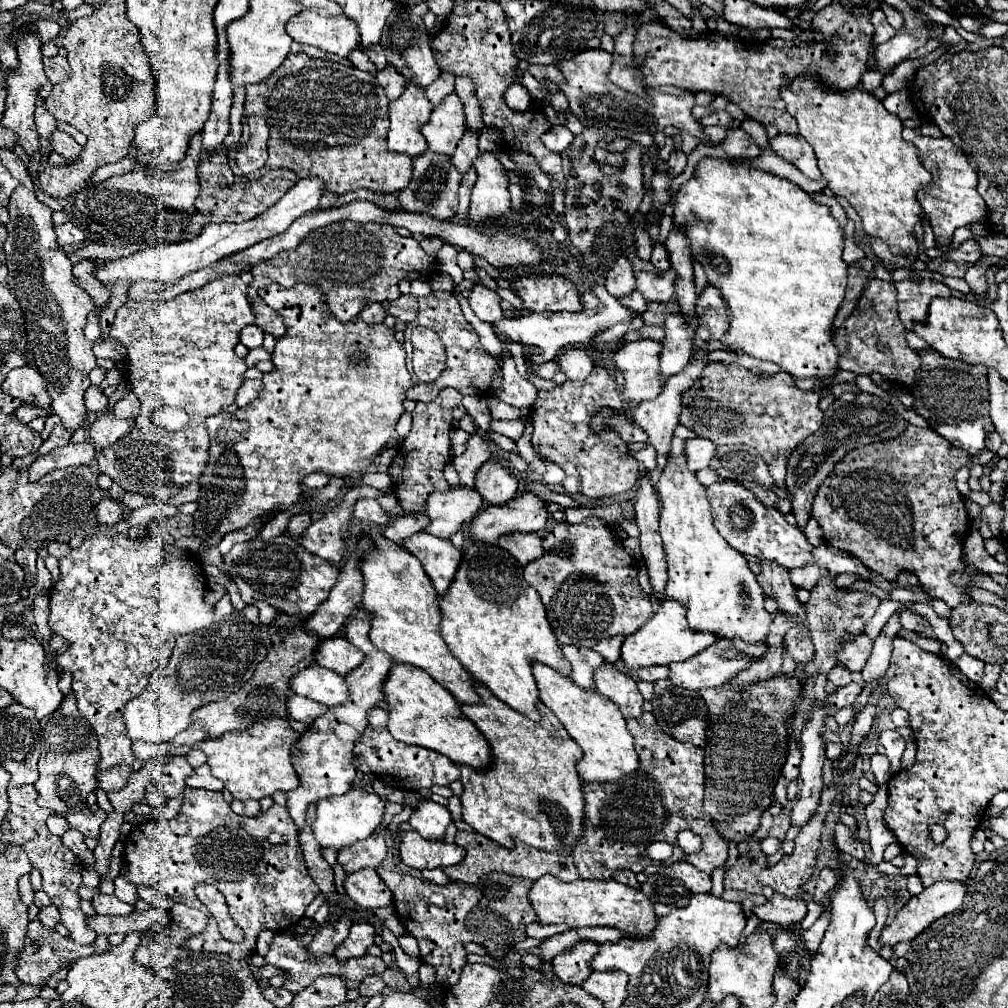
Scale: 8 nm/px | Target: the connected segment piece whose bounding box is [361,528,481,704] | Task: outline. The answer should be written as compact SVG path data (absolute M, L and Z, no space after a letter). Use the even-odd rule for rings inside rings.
M371 528L367 534L377 544L377 550L373 554L369 554L361 564L361 572L365 578L363 608L373 610L373 620L371 620L371 630L369 630L371 642L379 650L385 650L395 662L411 664L415 668L425 670L435 682L439 682L443 688L447 688L461 704L477 704L481 698L475 692L475 680L473 680L471 672L467 672L463 668L463 664L449 652L445 640L441 638L441 608L439 608L439 600L437 600L439 594L435 592L431 578L425 574L421 562L403 546L397 546L395 542L383 538L381 528Z

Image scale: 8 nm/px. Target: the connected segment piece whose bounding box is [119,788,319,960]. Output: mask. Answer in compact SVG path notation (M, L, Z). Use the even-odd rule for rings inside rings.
M187 788L187 794L183 798L183 806L175 818L171 818L171 820L149 820L149 822L143 822L131 830L131 834L125 838L123 866L121 866L119 874L135 886L143 884L143 886L153 886L157 890L163 890L165 894L173 896L175 902L181 902L181 904L191 906L191 908L199 908L211 918L207 924L207 930L203 930L203 934L191 936L185 942L185 948L227 954L229 958L239 958L239 960L245 960L255 952L255 940L257 940L261 930L275 930L275 932L289 930L293 924L297 924L303 918L305 908L319 894L319 886L313 882L313 878L307 872L303 852L299 848L299 840L295 834L295 826L291 826L291 816L287 814L285 806L273 804L269 808L269 812L261 812L255 818L247 818L247 816L235 814L229 808L229 804L223 800L221 792L211 792L211 790L201 790L201 788ZM273 832L287 836L287 842L281 846L271 844L267 838ZM199 882L213 884L225 894L229 914L243 928L245 942L233 944L233 942L227 942L219 934L217 920L213 920L209 910L199 902L197 894L193 894L195 886Z

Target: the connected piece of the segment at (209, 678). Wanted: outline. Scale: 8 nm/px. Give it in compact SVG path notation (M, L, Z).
M225 592L215 604L215 622L207 630L179 638L169 664L153 672L149 688L125 706L127 736L133 742L169 742L189 726L193 710L239 690L265 656L267 648L261 644L259 628L231 606L229 594Z

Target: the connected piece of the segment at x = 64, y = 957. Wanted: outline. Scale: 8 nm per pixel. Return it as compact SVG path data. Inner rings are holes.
M39 920L29 922L29 934L27 934L27 948L23 950L23 954L19 956L19 980L25 984L33 984L33 986L45 986L47 980L63 970L63 968L71 968L71 964L79 958L85 956L95 956L95 954L103 954L105 950L109 950L109 938L107 936L97 936L97 942L93 942L91 946L79 946L75 942L71 942L69 938L63 938L57 930L53 928L45 928Z

